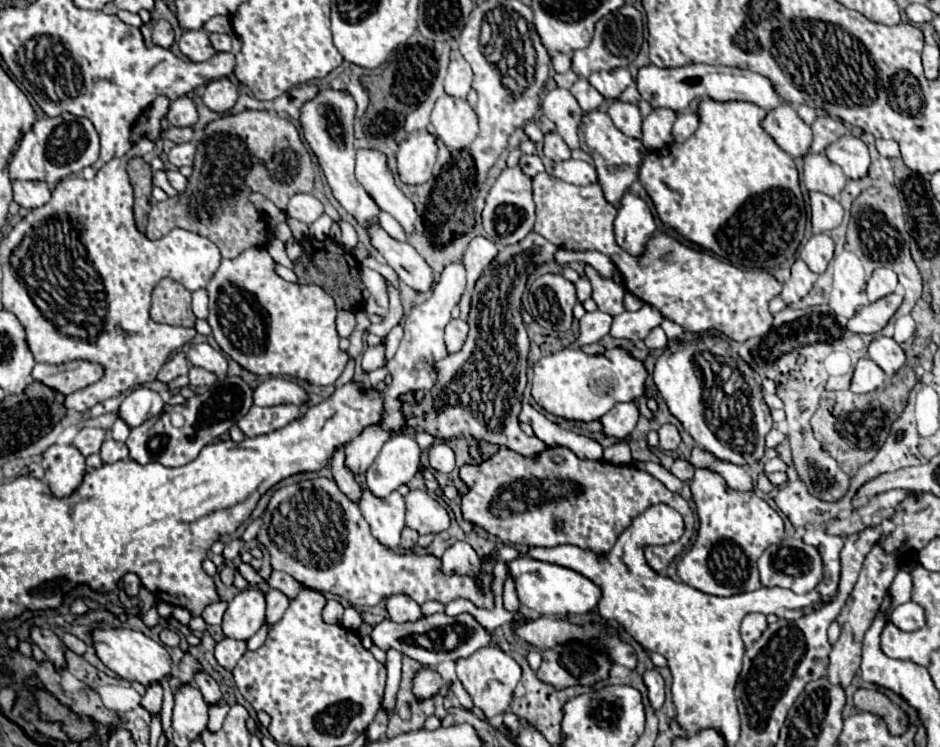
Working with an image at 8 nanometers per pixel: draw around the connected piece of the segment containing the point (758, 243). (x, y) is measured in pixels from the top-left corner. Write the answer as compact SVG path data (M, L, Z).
M702 99L698 105L698 117L700 117L700 125L696 129L696 133L686 139L680 145L674 145L672 151L664 151L664 149L656 149L656 151L648 151L640 165L638 165L638 179L642 183L642 187L648 191L648 195L652 197L658 217L672 229L676 229L678 233L682 233L688 241L710 249L712 253L728 259L730 263L738 265L738 267L756 267L756 269L768 269L768 267L778 267L784 261L792 259L796 253L796 247L800 245L800 241L804 239L804 225L806 225L806 209L804 209L804 199L802 199L802 191L800 191L800 183L798 183L798 169L794 165L794 159L784 153L776 141L764 131L762 121L766 117L766 111L762 107L756 107L754 103L748 101L714 101L714 99Z

